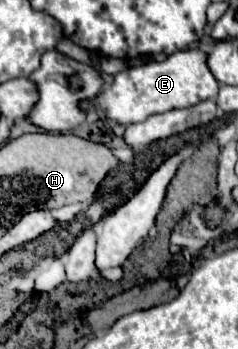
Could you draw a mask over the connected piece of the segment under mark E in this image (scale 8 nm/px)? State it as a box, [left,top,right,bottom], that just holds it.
[79,50,219,126]

